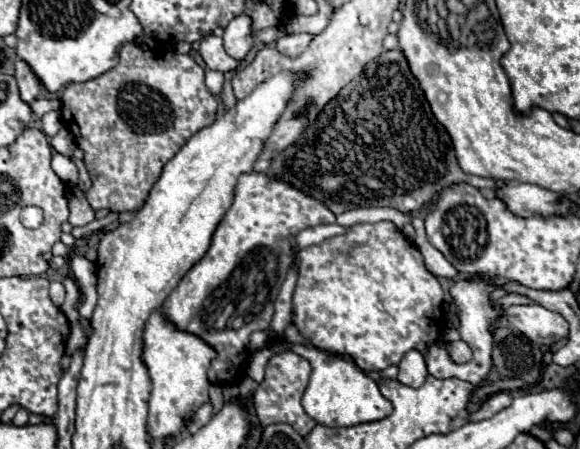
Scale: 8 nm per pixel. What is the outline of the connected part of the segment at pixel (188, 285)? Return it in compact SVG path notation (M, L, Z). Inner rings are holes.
M264 173L240 175L236 189L234 189L234 201L232 201L230 209L226 211L224 219L220 221L220 225L216 227L210 249L180 279L178 287L168 295L168 299L160 307L164 319L168 319L176 329L200 337L204 343L208 343L216 351L216 359L212 361L212 365L208 369L208 379L212 383L238 379L242 373L242 367L244 367L246 345L248 345L250 333L256 329L266 329L270 325L272 315L274 315L276 295L286 277L288 267L292 265L288 237L296 235L298 231L302 231L306 227L326 225L326 223L334 223L334 221L336 221L336 217L330 209L326 209L322 203L318 203L310 195L304 195L302 191L290 187L288 183L282 183Z

